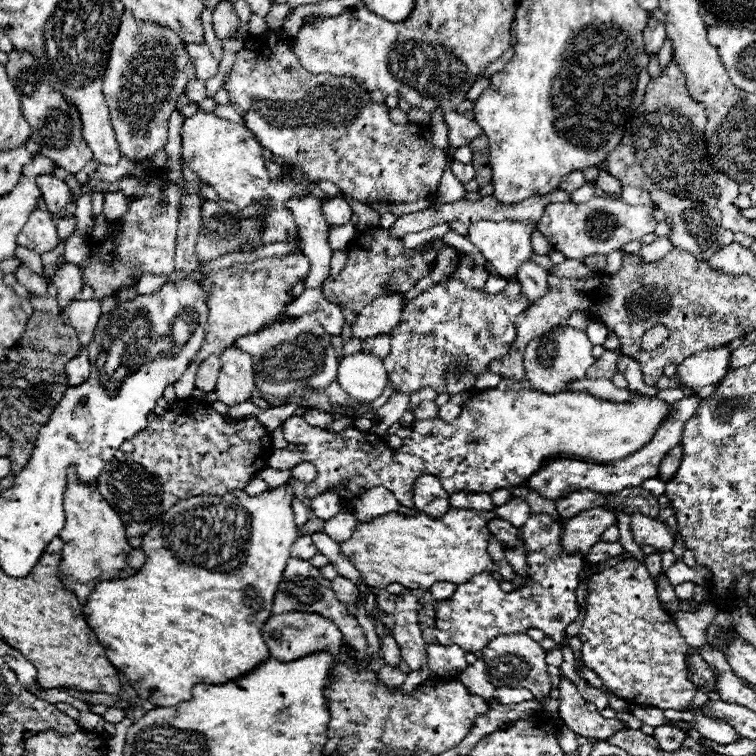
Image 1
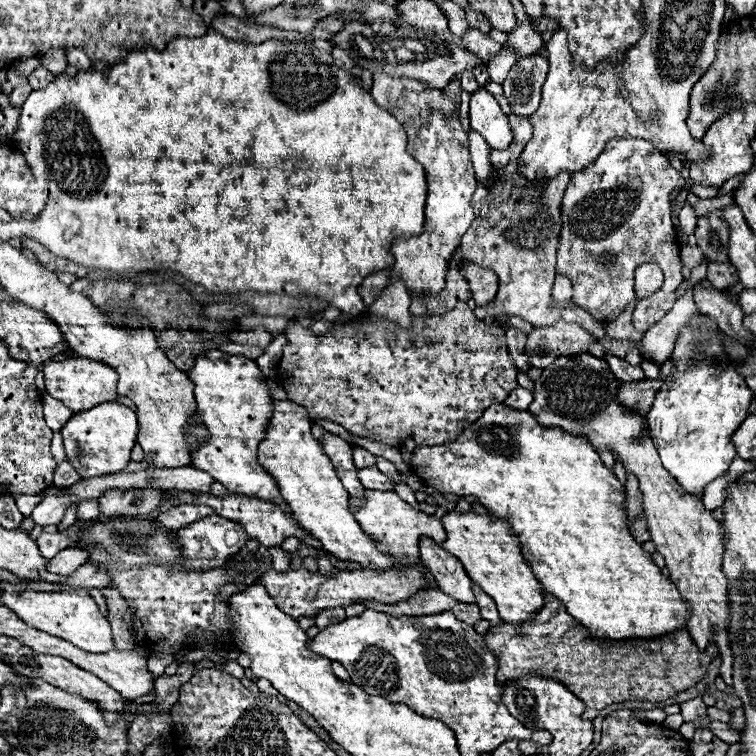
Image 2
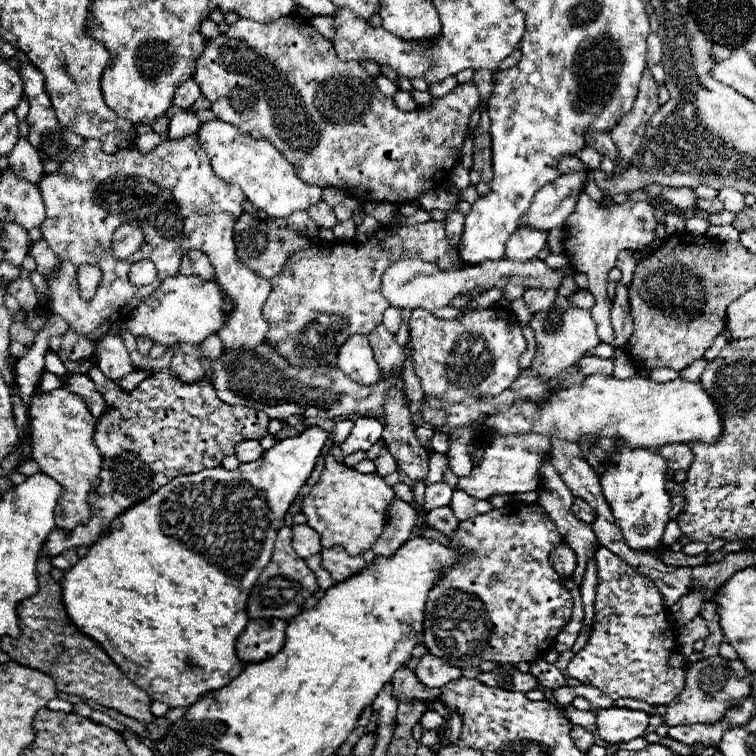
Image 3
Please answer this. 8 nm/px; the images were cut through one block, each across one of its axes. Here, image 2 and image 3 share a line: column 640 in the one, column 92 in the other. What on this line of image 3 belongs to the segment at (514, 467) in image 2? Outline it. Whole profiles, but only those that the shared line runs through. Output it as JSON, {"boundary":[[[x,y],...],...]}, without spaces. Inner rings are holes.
{"boundary":[[[318,426],[306,428],[296,438],[280,440],[272,450],[266,450],[262,454],[262,458],[258,458],[256,462],[240,464],[240,468],[234,470],[234,472],[224,470],[224,468],[214,468],[214,470],[202,470],[202,472],[192,474],[192,476],[174,478],[164,488],[154,492],[148,500],[144,500],[144,502],[136,504],[134,508],[126,510],[124,514],[120,514],[112,522],[112,532],[102,536],[74,568],[64,572],[64,578],[62,578],[60,586],[62,586],[62,594],[64,594],[64,606],[68,608],[68,618],[76,624],[76,628],[80,628],[80,632],[84,632],[86,636],[92,636],[98,644],[102,644],[102,648],[113,662],[120,666],[120,670],[140,690],[148,692],[148,696],[152,700],[160,700],[168,706],[184,706],[186,708],[186,706],[194,704],[202,694],[230,684],[230,680],[236,678],[244,668],[244,662],[238,658],[234,646],[236,646],[236,638],[240,636],[240,632],[246,628],[246,624],[250,620],[248,612],[246,612],[248,596],[250,596],[260,572],[264,570],[264,566],[268,566],[268,562],[272,558],[272,548],[274,548],[276,534],[284,526],[286,512],[292,506],[292,502],[296,500],[296,496],[300,494],[300,488],[310,478],[310,472],[314,470],[314,464],[316,464],[320,452],[322,452],[322,446],[326,444],[328,436],[330,434],[322,428],[318,428]],[[252,498],[254,498],[254,504],[258,504],[258,506],[254,506],[254,518],[252,518],[252,510],[250,510],[250,500]]]}

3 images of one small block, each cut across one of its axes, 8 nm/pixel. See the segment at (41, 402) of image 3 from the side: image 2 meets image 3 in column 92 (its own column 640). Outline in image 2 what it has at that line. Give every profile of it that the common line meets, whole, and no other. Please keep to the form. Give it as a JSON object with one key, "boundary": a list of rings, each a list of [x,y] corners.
{"boundary":[[[590,354],[556,358],[542,376],[534,382],[534,400],[528,412],[544,428],[560,428],[572,436],[584,436],[594,448],[610,450],[620,456],[624,468],[636,474],[644,494],[644,518],[648,520],[652,542],[666,560],[670,580],[678,586],[684,600],[690,604],[690,636],[700,650],[716,642],[722,656],[720,676],[732,686],[734,652],[728,640],[730,606],[728,606],[728,578],[722,570],[722,524],[712,518],[702,500],[686,494],[680,484],[664,470],[654,442],[644,430],[646,416],[636,416],[618,404],[620,382],[612,376],[606,360]]]}

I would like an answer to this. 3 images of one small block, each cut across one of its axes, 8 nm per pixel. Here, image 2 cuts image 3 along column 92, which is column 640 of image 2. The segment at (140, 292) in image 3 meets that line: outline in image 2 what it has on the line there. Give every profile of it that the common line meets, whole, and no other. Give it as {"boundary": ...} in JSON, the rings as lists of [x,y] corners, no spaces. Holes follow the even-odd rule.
{"boundary":[[[614,138],[606,144],[604,152],[594,164],[570,176],[568,188],[562,198],[562,232],[558,244],[558,274],[566,274],[572,280],[572,302],[588,310],[596,320],[612,322],[634,302],[632,324],[636,330],[646,332],[656,324],[676,300],[676,290],[682,286],[681,243],[675,226],[670,220],[670,192],[680,186],[680,172],[670,166],[670,160],[658,152],[648,140],[640,138]],[[644,262],[654,262],[664,270],[664,284],[660,290],[646,298],[638,298],[634,292],[634,270]]]}

